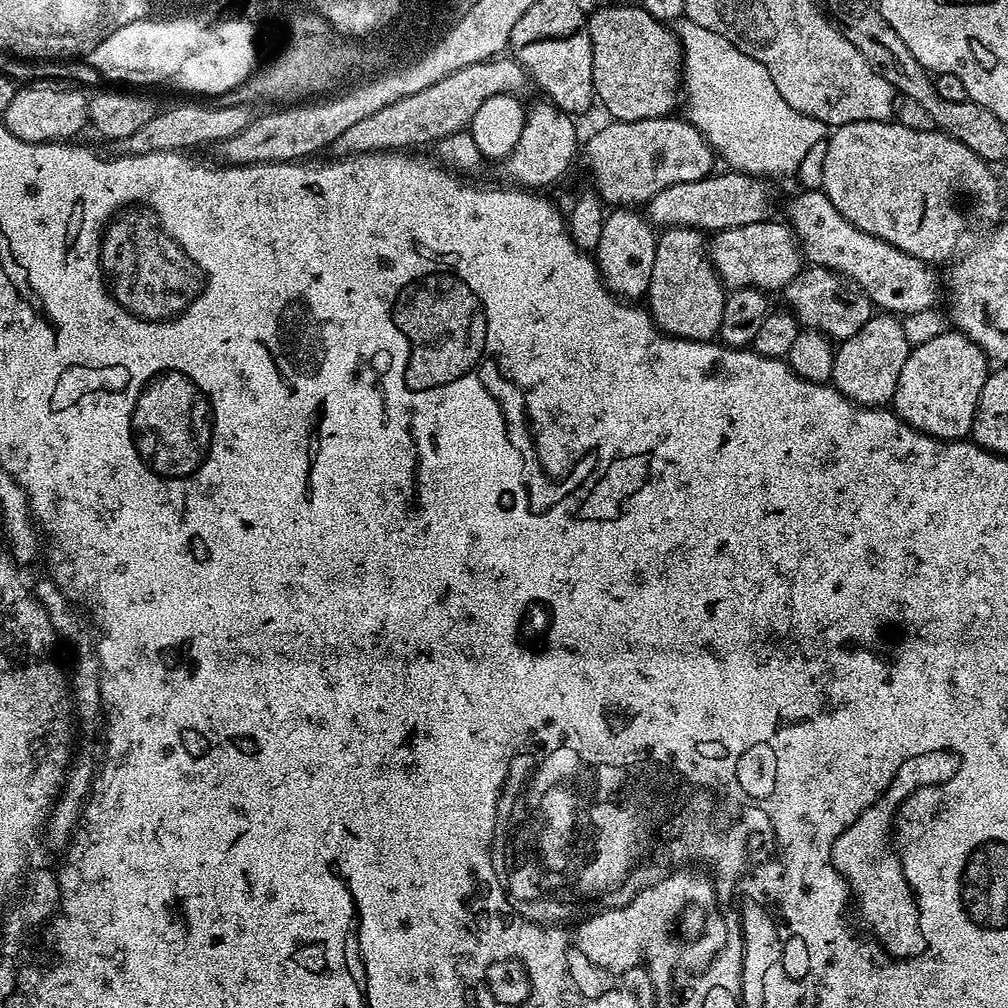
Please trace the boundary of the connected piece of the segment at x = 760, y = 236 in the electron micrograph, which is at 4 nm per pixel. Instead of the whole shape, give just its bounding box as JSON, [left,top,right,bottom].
[708,218,802,293]

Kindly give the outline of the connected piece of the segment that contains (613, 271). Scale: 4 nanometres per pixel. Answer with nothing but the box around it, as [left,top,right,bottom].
[594,206,657,302]

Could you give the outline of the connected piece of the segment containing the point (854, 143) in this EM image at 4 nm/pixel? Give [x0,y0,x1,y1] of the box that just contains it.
[822,120,1002,266]

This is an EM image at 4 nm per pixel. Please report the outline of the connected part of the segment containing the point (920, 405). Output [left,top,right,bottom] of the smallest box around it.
[891,330,989,440]

